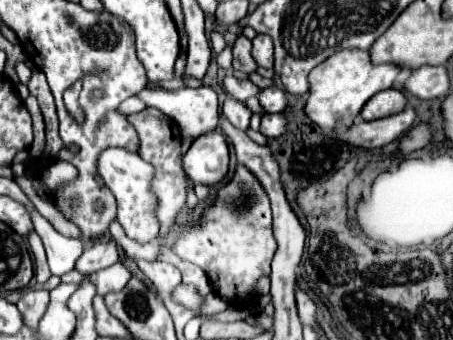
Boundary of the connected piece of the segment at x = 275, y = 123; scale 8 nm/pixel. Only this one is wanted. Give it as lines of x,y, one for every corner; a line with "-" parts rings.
276,113
276,115
262,115
260,133
266,139
274,139
274,137
278,137
284,131
286,131
286,117
284,115
280,115
280,113

